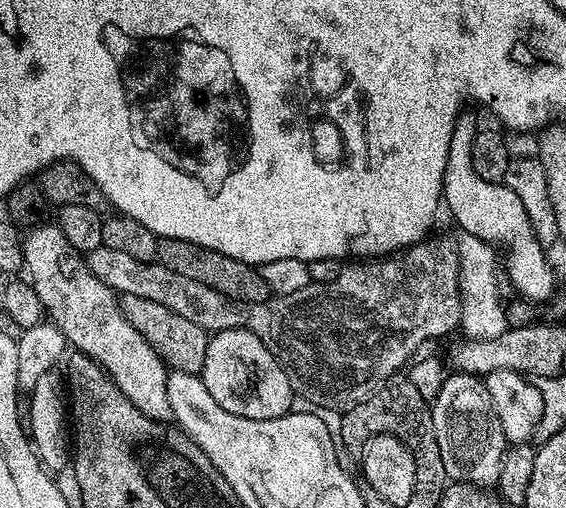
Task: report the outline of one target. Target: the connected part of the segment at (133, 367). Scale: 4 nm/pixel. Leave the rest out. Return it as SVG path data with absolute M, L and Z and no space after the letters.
M49 221L34 227L37 228L23 239L23 271L35 293L39 293L46 316L64 333L66 344L73 346L74 343L80 354L91 357L108 371L115 385L119 385L123 397L127 397L135 409L152 419L168 420L171 415L167 401L169 371L147 337L143 337L143 333L139 333L139 329L135 329L135 325L131 325L131 321L123 315L118 292L89 271L86 256L74 249L67 237L63 237L56 222Z

